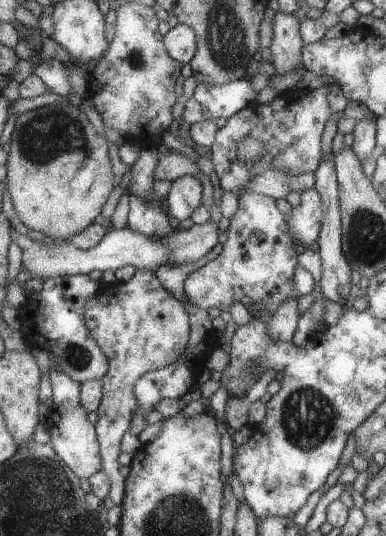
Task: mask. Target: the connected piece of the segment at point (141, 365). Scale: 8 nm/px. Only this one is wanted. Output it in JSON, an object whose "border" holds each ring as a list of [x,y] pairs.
{"border":[[[138,268],[128,282],[111,285],[100,282],[98,292],[86,302],[84,320],[92,338],[107,354],[109,370],[101,379],[104,397],[95,426],[101,471],[110,480],[109,497],[116,505],[122,505],[126,482],[120,474],[118,458],[122,454],[120,442],[129,434],[130,423],[138,410],[134,386],[146,372],[172,364],[186,350],[190,338],[190,314],[184,304],[162,286],[152,270]]]}

